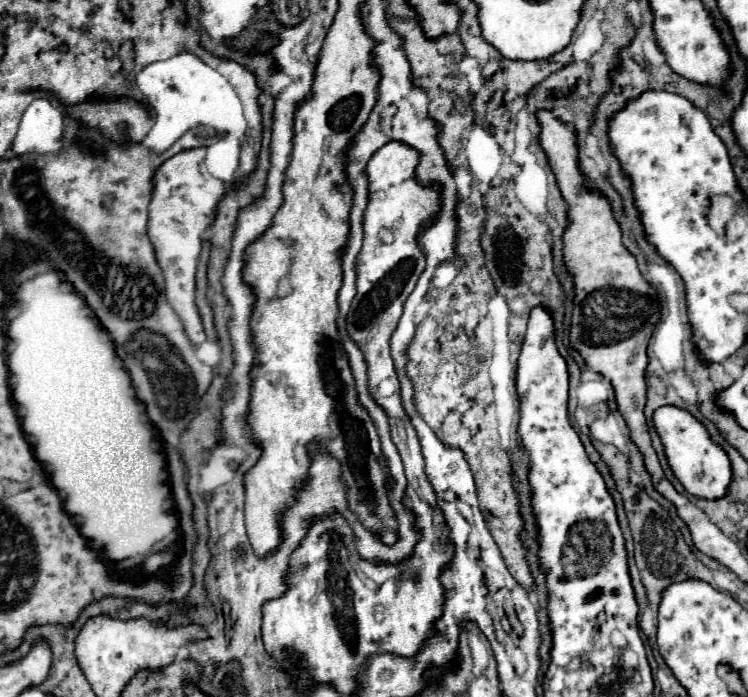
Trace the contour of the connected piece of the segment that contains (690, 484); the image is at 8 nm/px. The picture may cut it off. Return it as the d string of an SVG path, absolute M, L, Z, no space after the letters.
M663 406L653 412L653 426L665 446L667 464L671 466L673 474L683 484L687 493L715 500L715 496L723 496L723 492L727 492L727 484L731 482L731 462L727 454L711 442L701 422L697 422L683 408Z

